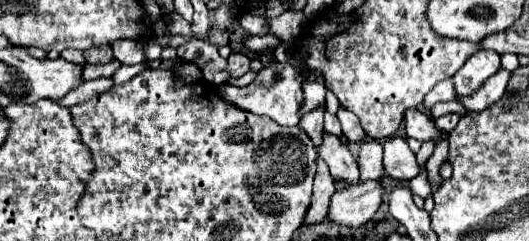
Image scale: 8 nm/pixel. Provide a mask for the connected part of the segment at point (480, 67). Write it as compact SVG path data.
M481 50L477 52L477 56L469 56L469 60L453 76L457 94L467 96L475 92L499 68L501 68L501 56L493 50Z

